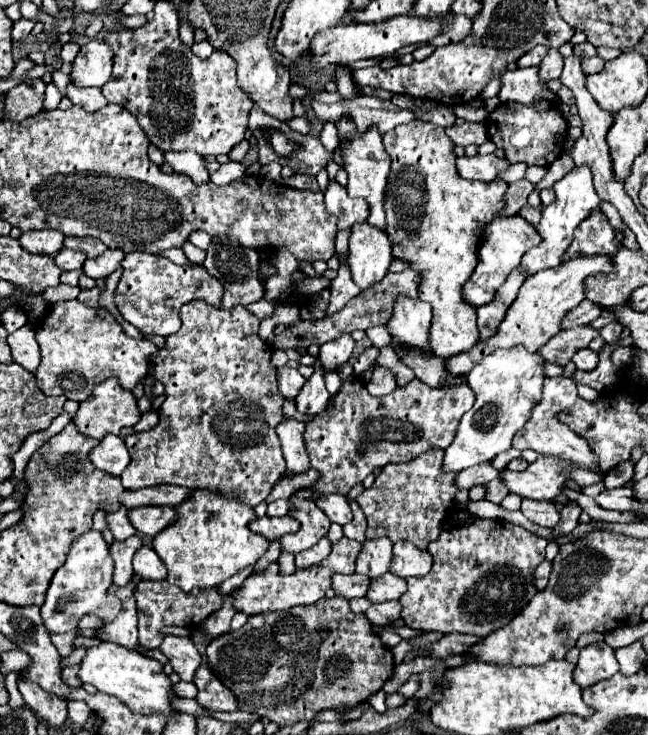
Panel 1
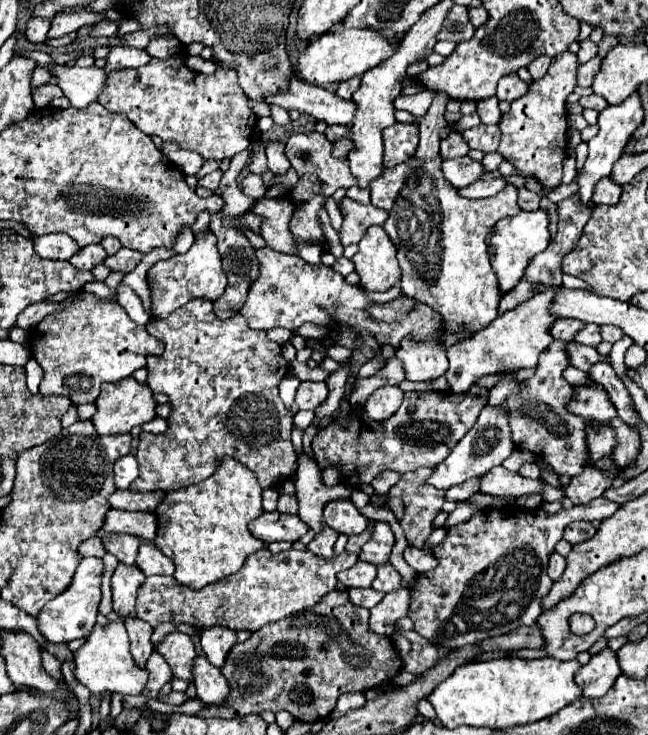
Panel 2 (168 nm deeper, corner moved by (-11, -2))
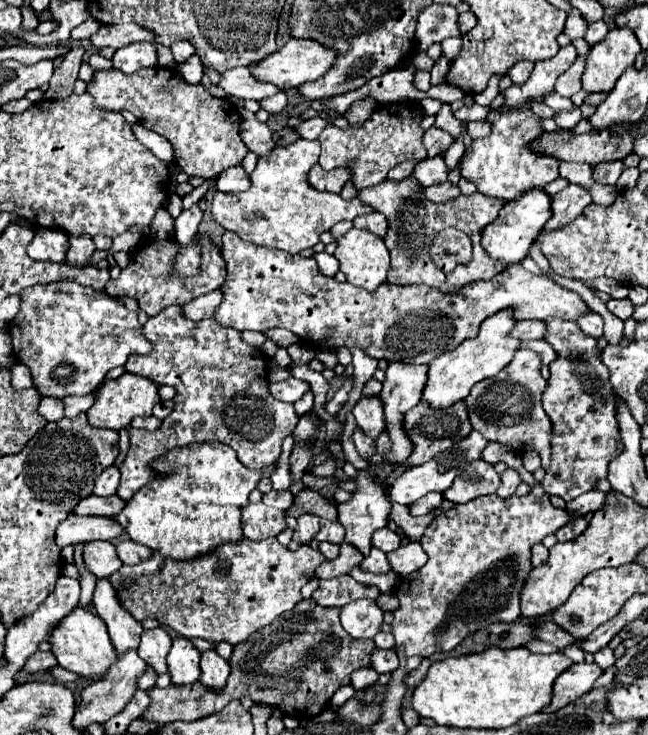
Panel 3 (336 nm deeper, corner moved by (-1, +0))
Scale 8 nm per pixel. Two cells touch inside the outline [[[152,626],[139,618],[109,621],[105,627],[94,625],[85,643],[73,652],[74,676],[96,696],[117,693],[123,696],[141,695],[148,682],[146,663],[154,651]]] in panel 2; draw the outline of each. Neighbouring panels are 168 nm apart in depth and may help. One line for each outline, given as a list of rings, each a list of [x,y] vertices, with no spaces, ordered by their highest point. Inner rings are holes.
[[[131,617],[124,621],[124,625],[128,633],[131,656],[139,668],[145,668],[155,646],[151,638],[152,626],[142,619]]]
[[[123,620],[109,621],[105,627],[94,625],[85,643],[73,652],[74,676],[96,696],[117,693],[123,696],[141,695],[148,682],[147,669],[139,668],[130,652],[128,633]]]

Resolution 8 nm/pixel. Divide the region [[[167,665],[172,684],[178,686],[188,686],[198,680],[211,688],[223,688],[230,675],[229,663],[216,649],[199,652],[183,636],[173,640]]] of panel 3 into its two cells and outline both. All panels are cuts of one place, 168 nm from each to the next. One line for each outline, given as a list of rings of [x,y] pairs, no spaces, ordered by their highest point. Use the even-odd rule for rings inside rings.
[[[179,636],[173,640],[167,654],[167,665],[172,684],[188,686],[200,679],[200,652],[189,638]]]
[[[214,648],[200,652],[200,669],[198,681],[211,688],[223,688],[230,675],[229,663]]]

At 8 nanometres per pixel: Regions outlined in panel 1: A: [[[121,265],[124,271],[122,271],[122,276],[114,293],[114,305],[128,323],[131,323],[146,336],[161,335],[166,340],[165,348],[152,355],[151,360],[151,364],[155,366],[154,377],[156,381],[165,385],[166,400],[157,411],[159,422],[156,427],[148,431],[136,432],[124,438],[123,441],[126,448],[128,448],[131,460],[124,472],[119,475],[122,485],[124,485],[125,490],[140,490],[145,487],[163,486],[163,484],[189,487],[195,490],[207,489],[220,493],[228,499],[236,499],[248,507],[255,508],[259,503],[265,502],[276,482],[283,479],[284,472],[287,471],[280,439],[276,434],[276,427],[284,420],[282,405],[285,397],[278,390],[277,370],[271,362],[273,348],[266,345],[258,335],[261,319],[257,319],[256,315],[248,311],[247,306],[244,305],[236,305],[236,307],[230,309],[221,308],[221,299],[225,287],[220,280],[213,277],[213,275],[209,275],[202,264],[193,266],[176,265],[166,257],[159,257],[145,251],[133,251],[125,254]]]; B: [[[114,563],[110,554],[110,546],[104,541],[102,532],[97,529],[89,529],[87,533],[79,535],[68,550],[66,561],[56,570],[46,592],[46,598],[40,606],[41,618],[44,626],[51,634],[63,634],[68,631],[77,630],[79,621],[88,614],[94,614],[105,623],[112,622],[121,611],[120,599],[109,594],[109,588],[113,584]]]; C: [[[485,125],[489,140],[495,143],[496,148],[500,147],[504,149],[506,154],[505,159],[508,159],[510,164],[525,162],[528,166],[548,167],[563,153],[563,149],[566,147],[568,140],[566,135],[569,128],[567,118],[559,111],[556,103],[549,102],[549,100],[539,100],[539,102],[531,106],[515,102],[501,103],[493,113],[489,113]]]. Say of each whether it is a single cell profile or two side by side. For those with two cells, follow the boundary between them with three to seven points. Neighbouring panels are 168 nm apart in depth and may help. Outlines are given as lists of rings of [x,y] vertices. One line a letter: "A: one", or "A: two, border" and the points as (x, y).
A: two, border (220, 307), (200, 299), (190, 300), (179, 310), (179, 328), (165, 337)
B: one
C: one

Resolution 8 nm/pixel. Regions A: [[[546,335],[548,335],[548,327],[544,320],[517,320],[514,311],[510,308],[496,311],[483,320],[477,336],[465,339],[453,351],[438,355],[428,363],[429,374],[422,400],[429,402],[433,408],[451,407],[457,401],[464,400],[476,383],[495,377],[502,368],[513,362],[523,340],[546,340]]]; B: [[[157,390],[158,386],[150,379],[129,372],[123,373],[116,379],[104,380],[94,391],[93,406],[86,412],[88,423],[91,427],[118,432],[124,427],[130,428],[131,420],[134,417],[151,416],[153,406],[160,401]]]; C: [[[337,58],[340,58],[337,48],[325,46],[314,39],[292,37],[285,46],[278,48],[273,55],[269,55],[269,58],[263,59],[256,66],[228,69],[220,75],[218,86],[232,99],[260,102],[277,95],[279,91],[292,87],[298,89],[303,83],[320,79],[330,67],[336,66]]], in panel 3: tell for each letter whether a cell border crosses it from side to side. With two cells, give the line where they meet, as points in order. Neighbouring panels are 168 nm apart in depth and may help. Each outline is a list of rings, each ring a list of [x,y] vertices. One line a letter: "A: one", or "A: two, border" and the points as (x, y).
A: two, border (518, 320), (511, 329), (511, 334), (522, 340)
B: one
C: two, border (250, 68), (250, 71), (257, 78), (266, 82), (273, 82), (281, 90)

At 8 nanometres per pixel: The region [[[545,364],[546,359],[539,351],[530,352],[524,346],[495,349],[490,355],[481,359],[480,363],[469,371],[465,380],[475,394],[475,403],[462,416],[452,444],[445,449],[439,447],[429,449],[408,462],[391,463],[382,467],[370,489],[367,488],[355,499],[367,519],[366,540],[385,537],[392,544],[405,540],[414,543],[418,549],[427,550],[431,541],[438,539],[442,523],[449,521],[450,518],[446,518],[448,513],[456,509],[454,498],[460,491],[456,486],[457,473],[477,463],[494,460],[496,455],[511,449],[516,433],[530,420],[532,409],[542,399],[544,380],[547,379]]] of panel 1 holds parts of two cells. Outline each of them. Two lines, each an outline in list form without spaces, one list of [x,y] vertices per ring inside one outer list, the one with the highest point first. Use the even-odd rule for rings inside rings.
[[[517,346],[511,349],[495,349],[490,355],[481,359],[480,363],[472,368],[472,371],[469,371],[465,382],[475,394],[475,403],[467,413],[464,413],[452,444],[445,448],[442,468],[445,473],[458,473],[477,463],[494,460],[496,455],[512,448],[512,441],[516,433],[524,427],[524,424],[528,423],[532,409],[542,399],[544,380],[547,379],[545,364],[547,364],[546,359],[539,351],[530,352],[524,346]]]
[[[432,448],[408,462],[391,463],[378,471],[376,481],[370,489],[367,488],[355,499],[367,519],[366,540],[385,537],[392,544],[405,540],[414,543],[418,549],[427,550],[431,541],[438,539],[442,523],[448,522],[448,513],[456,509],[454,498],[460,491],[456,486],[457,473],[445,473],[442,470],[444,455],[445,449]]]

